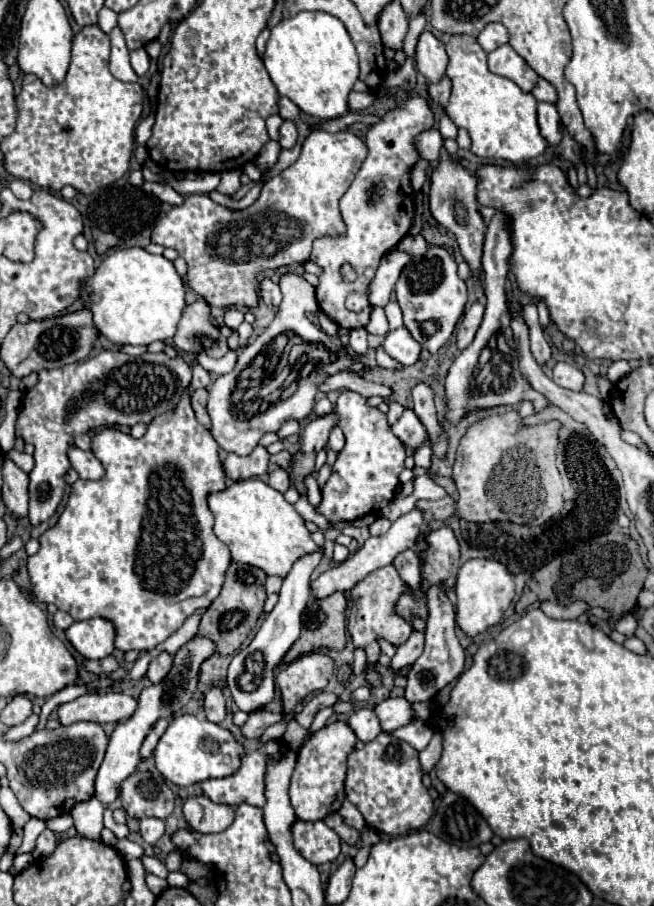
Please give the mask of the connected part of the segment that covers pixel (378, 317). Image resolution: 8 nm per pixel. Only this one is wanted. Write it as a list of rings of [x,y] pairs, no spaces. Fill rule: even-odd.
[[[373,308],[371,320],[369,320],[369,324],[365,328],[367,328],[369,334],[377,334],[377,336],[385,336],[389,332],[389,324],[387,324],[383,308]]]

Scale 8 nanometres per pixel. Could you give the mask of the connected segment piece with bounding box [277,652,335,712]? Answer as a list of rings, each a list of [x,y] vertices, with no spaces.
[[[319,652],[305,654],[291,662],[285,670],[281,670],[277,674],[277,684],[281,688],[285,712],[291,712],[297,706],[297,702],[325,688],[333,672],[333,660]]]

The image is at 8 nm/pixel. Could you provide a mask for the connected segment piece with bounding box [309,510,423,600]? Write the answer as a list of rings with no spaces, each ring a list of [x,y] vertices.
[[[411,510],[409,514],[401,516],[399,520],[393,522],[393,526],[389,528],[387,534],[377,536],[377,538],[369,538],[355,554],[349,554],[349,558],[345,562],[341,562],[339,566],[333,566],[329,570],[325,570],[323,574],[319,574],[319,578],[311,580],[311,586],[309,586],[311,596],[317,598],[317,600],[321,600],[321,598],[331,596],[333,592],[347,592],[347,590],[351,590],[367,574],[371,574],[377,568],[383,568],[383,566],[391,564],[397,554],[405,552],[407,548],[413,548],[415,546],[415,538],[421,532],[421,526],[423,526],[423,514],[421,514],[421,510]]]

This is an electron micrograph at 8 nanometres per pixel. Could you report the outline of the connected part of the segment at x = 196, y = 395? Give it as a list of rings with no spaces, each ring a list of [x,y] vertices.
[[[197,388],[197,390],[193,390],[191,392],[191,404],[193,404],[193,410],[195,410],[195,414],[197,414],[197,420],[205,426],[205,428],[209,428],[211,426],[211,422],[209,422],[209,416],[207,416],[207,390],[205,388]]]

